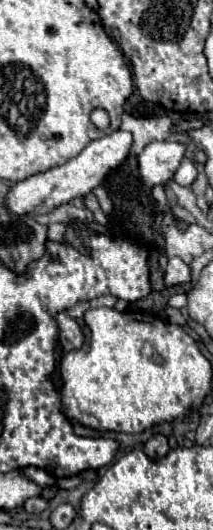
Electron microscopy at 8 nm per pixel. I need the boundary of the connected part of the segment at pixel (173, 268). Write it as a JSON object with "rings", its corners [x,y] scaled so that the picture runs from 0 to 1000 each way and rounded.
{"rings":[[[803,485],[775,504],[775,538],[812,542],[812,538],[878,534],[878,530],[897,530],[897,504],[859,489]]]}

